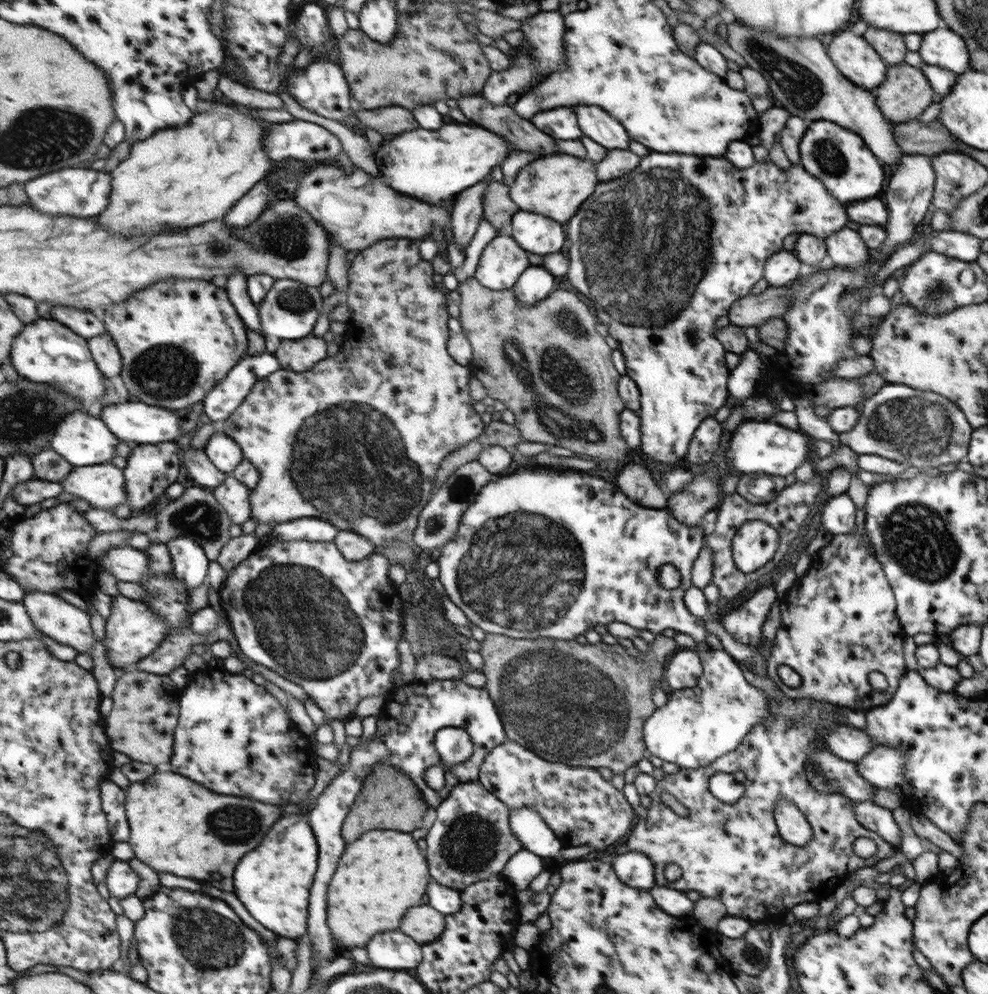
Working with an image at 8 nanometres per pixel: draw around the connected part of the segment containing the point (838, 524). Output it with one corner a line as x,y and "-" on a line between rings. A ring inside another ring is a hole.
848,494
825,498
820,512
820,524
833,535
849,534
854,529
855,506

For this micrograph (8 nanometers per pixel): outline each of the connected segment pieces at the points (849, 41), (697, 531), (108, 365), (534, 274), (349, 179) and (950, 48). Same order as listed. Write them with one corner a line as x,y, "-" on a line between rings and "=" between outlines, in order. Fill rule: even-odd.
859,29
857,36
847,30
837,34
829,42
827,51
831,63
855,86
871,89
886,80
887,67
874,47
861,36
=
519,470
515,474
501,474
496,479
489,481
485,488
480,490
474,504
460,517
460,526
457,526
455,537
447,541
433,555
433,560
438,564
438,580
443,587
443,594
449,598
459,610
463,611
470,625
478,626
485,633
498,634
516,639
551,638
552,640
573,641
575,636
582,634
585,630
591,630
596,624
609,622
623,622
631,628
647,629
654,634
660,634
663,629
671,628
676,632
682,632
691,636
697,648
701,652
708,649
705,646
705,629
701,623
685,609
683,605
684,592
691,586
689,571
693,566
693,560
700,553
702,546
703,529
706,525
699,524
688,527
680,523
667,508
645,508
629,500
616,486
615,482
603,482
600,478
583,476
569,470
-
662,564
672,564
680,574
680,583
677,588
667,590
663,588
655,578
657,569
=
107,332
101,336
89,339
89,343
95,362
98,363
102,374
107,375
109,378
122,374
122,354
111,333
=
529,265
517,277
511,290
522,305
531,306
556,288
553,277
542,266
=
317,162
314,169
307,172
290,190
289,194
295,199
299,206
302,206
307,212
310,212
317,222
320,222
327,230
328,235
334,238
336,242
343,246
345,250
363,250
375,241
388,238
406,238
412,240
421,240
426,234
430,234
431,224
439,226
442,230
450,224
450,212
454,205
454,200
458,195
451,196
451,199
442,200
440,204
427,204
422,200
411,198
395,191
384,178
370,176
365,171
352,165
353,172
345,177
345,172
337,162
=
949,27
923,33
917,52
925,66
941,67
957,75
970,70
965,40
961,40
961,36

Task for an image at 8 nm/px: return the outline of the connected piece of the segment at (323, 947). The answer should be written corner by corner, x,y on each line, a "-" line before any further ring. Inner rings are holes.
433,680
429,682
411,682
403,684
398,688
395,688
386,696
380,713
376,716
376,733
369,743
359,743
357,746
351,749
351,757
349,764
342,767
342,771
327,785
323,792
315,800
314,808
310,811
310,823
313,827
314,833
318,838
320,846
319,853
319,874
315,876
315,886
311,890
311,912
309,914
309,924
307,940
311,943
313,950
315,950
315,959
319,962
318,966
311,973
311,977
320,968
321,961
333,960
337,957
339,952
335,949
335,940
333,940
333,934
331,934
331,928
327,926
327,890
329,890
329,882
337,870
337,864
339,864
339,858
341,854
345,852
345,838
342,835
342,828
347,820
347,815
352,809
355,797
357,796
360,788
362,787
362,780
371,771
372,766
377,766
378,762
387,763
396,769
399,769
403,774
406,774
413,782
414,785
420,790
422,799
427,801
431,808
435,808
445,800
446,795
450,793
450,790
455,785
463,783
475,783
478,780
478,770
481,768
482,760
487,756
487,753
496,746
501,745
501,742
505,740
505,734
503,734
503,726
501,726
501,720
499,720
498,710
495,710
493,702
489,700
490,696
487,696
487,691
484,688
473,688
467,686
461,680
-
451,725
453,728
462,728
469,734
471,742
473,743
473,752
471,756
460,762
455,766
442,766
444,769
444,783
440,790
434,791
429,788
423,781
423,774
429,766
435,766
440,764
437,751
434,747
434,734
440,728
445,728

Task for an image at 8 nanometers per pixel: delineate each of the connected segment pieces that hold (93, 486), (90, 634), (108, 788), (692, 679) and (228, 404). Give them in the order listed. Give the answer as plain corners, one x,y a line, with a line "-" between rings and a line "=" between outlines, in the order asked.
111,463
94,466
74,466
73,472
60,484
63,486
65,492
77,497
82,497
82,499
90,503
93,508
97,507
109,511
123,503
128,504
125,471
119,470
117,466
113,466
=
33,591
27,592
22,600
30,612
36,627
47,636
67,646
75,647
81,654
90,654
92,646
99,638
94,633
91,615
73,604
69,604
59,595
=
113,780
102,784
103,808
110,822
114,840
127,842
131,836
130,822
126,813
127,788
=
684,648
668,661
665,680
672,690
681,690
695,686
701,673
702,666
697,652
=
265,352
261,356
243,358
235,365
231,374
211,390
204,402
204,410
212,422
225,422
243,405
253,387
281,368
275,353

